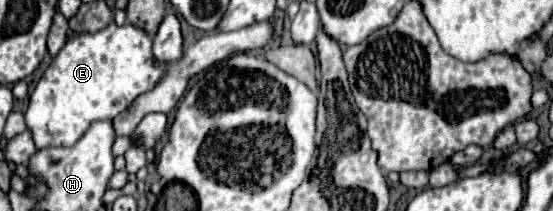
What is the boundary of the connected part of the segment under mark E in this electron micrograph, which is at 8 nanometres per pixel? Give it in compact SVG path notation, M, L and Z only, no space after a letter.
M110 22L104 30L96 34L80 34L66 42L66 46L58 52L52 64L42 74L34 92L30 94L28 110L26 110L26 126L32 130L36 148L46 146L74 146L84 132L96 120L112 120L116 114L124 112L140 94L154 90L164 78L168 64L156 60L152 54L152 38L134 24L116 26Z

